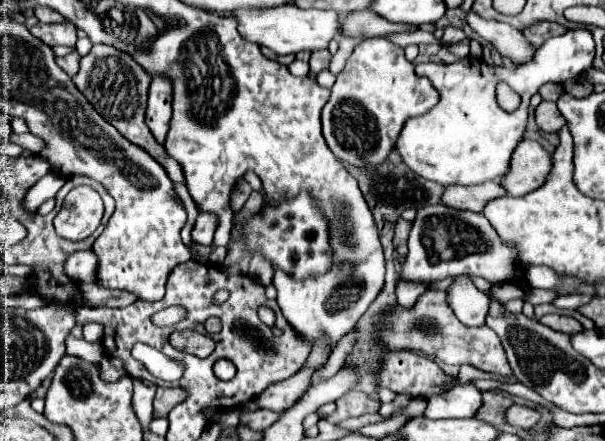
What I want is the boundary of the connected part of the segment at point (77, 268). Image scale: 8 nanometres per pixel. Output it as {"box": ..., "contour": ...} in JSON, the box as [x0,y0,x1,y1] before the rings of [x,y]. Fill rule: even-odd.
{"box":[65,251,95,283],"contour":[[[75,251],[65,259],[65,273],[77,283],[91,283],[95,275],[95,255],[91,251]]]}

